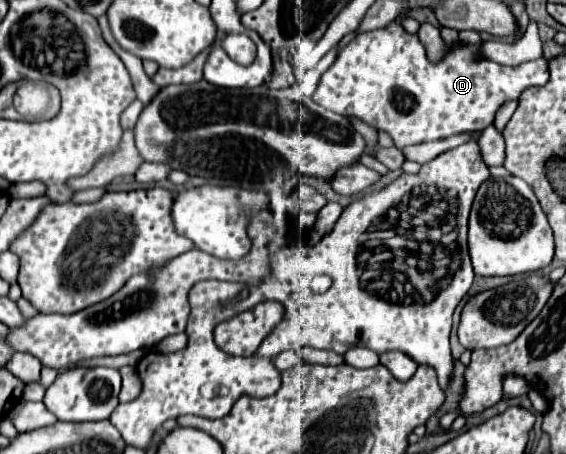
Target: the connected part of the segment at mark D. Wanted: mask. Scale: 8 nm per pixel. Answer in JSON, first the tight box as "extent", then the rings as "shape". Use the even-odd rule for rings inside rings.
{"extent":[314,22,549,148],"shape":[[[392,22],[386,30],[372,30],[358,34],[336,58],[336,62],[324,72],[314,102],[342,116],[358,116],[376,130],[384,130],[392,136],[396,148],[422,144],[430,140],[448,138],[464,132],[482,132],[494,122],[496,110],[506,100],[516,100],[524,88],[542,86],[549,80],[548,60],[541,57],[519,67],[496,64],[478,56],[478,46],[458,44],[436,66],[428,62],[426,50],[416,34],[408,34],[400,22]]]}

